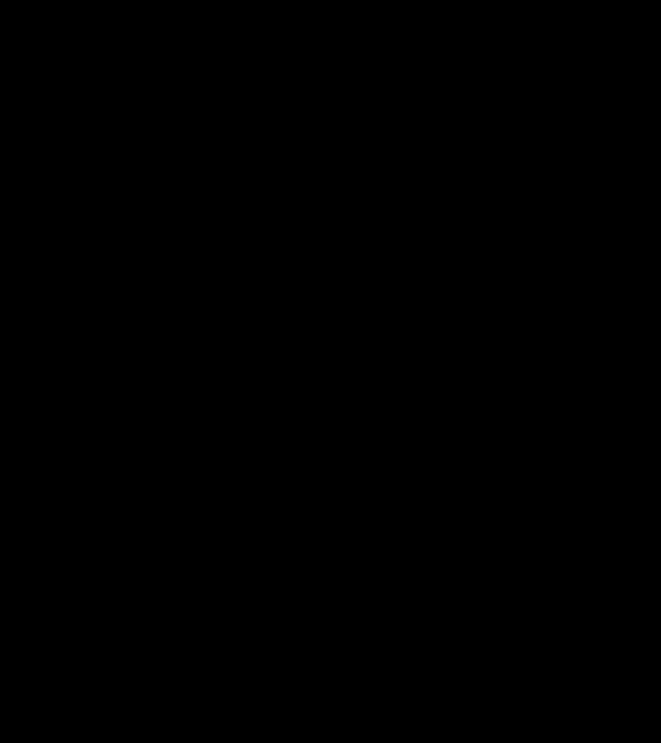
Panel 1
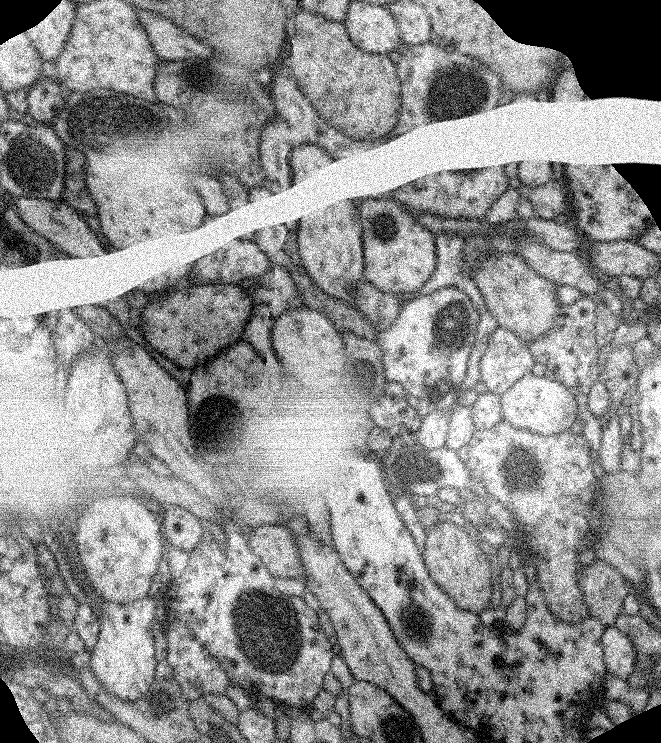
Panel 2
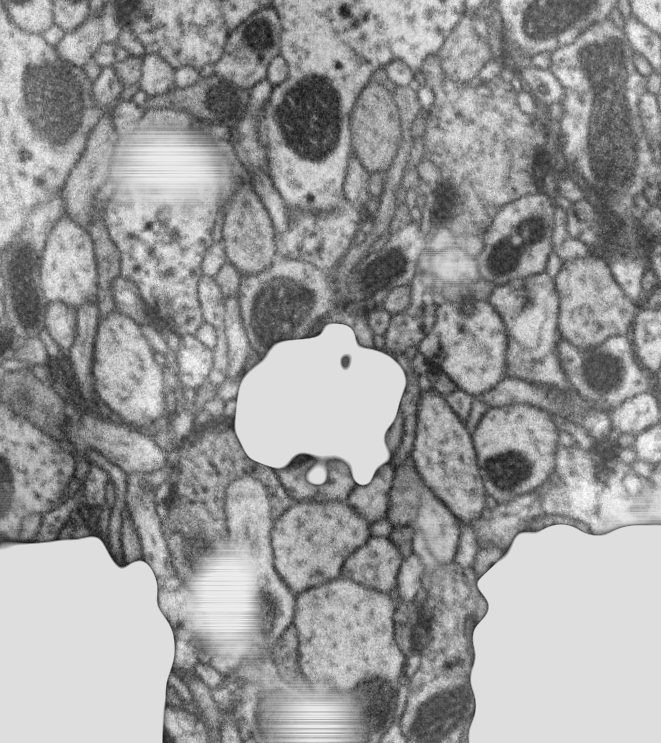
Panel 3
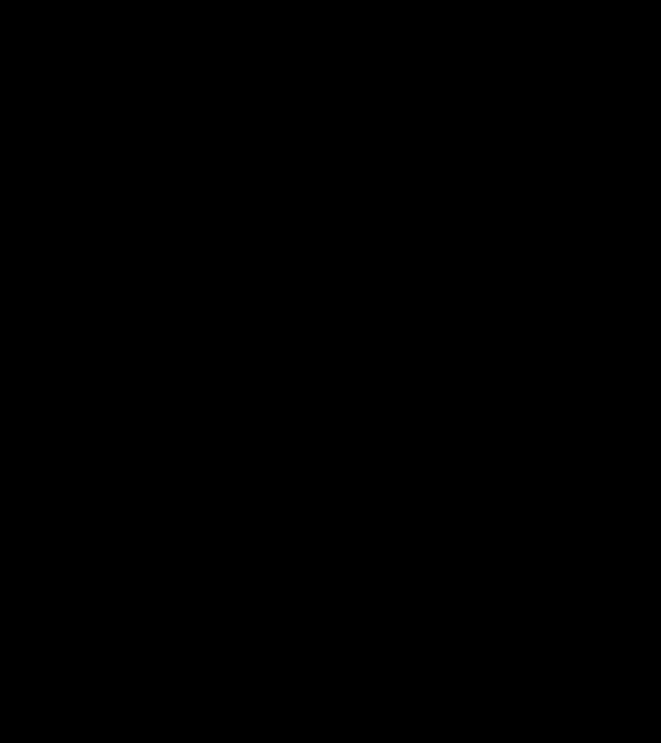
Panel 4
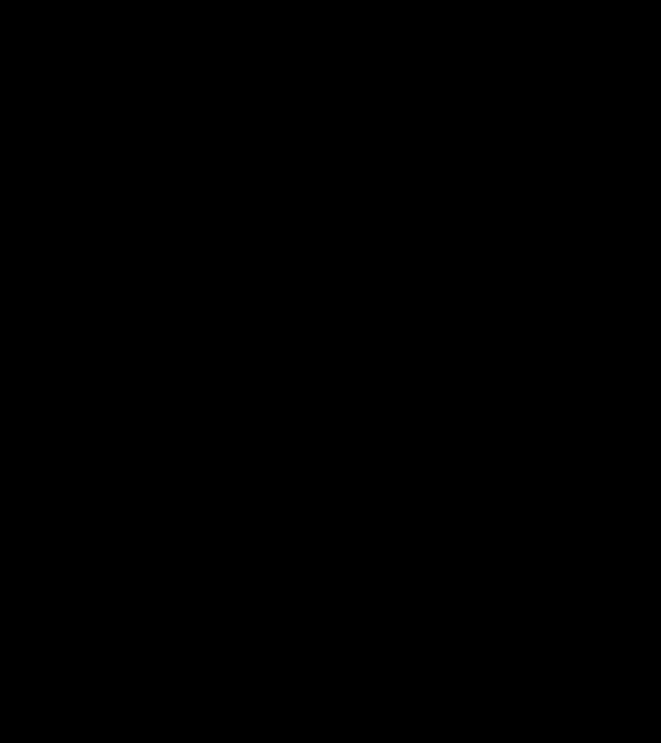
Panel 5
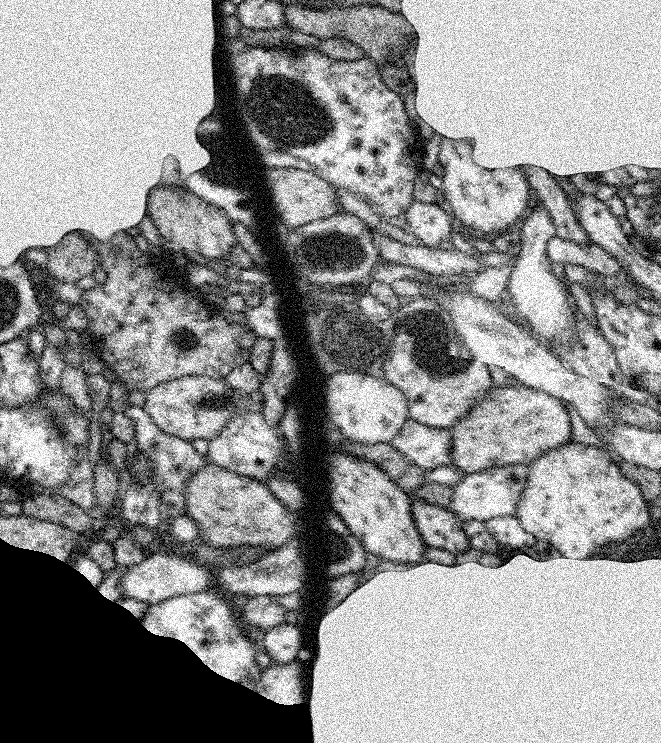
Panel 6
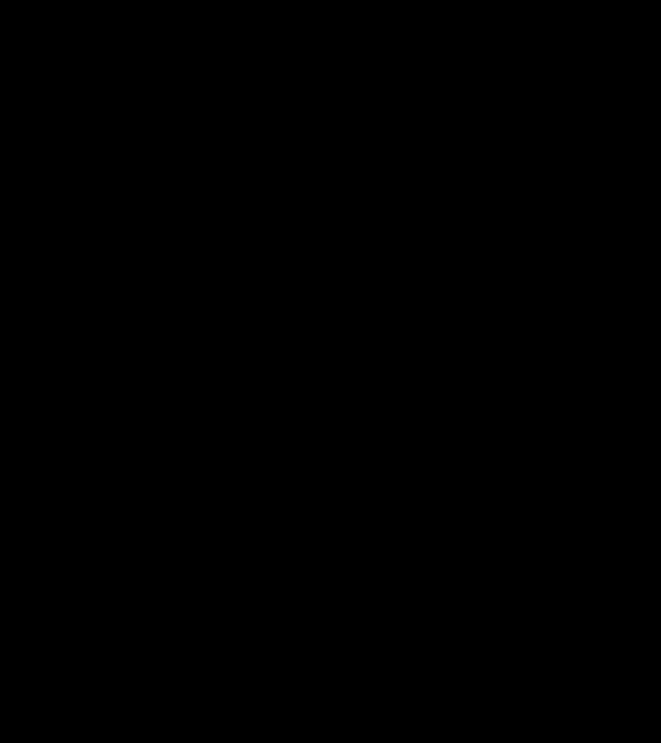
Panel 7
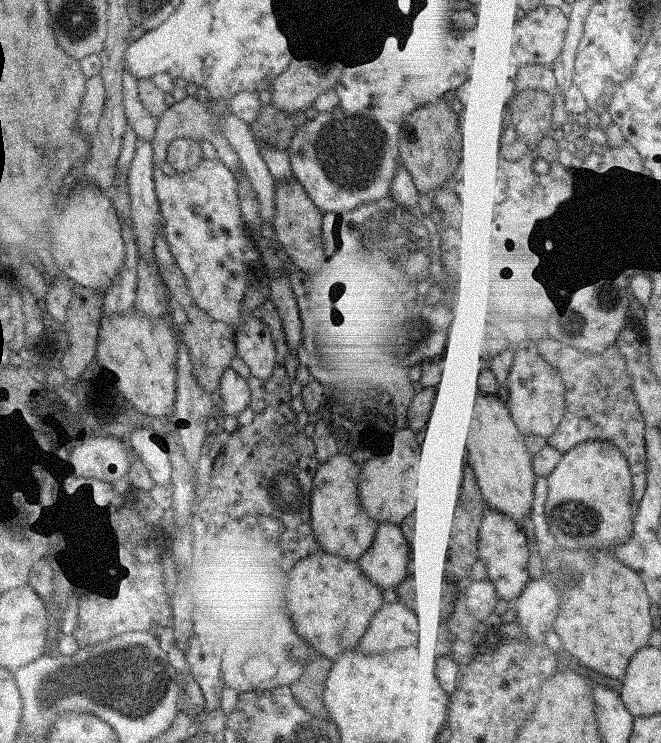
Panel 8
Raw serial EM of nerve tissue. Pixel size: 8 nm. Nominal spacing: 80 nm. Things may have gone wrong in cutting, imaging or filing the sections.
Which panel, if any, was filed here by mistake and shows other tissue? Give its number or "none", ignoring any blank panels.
none

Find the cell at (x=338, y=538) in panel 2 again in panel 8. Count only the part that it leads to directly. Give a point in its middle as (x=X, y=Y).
(x=343, y=159)

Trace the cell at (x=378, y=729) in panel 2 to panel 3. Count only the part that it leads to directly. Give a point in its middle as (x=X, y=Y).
(x=249, y=49)

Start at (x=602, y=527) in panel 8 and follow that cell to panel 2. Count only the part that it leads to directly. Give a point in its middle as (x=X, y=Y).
(x=399, y=256)

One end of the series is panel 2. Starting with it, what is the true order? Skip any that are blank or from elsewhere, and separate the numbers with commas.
2, 6, 3, 8

